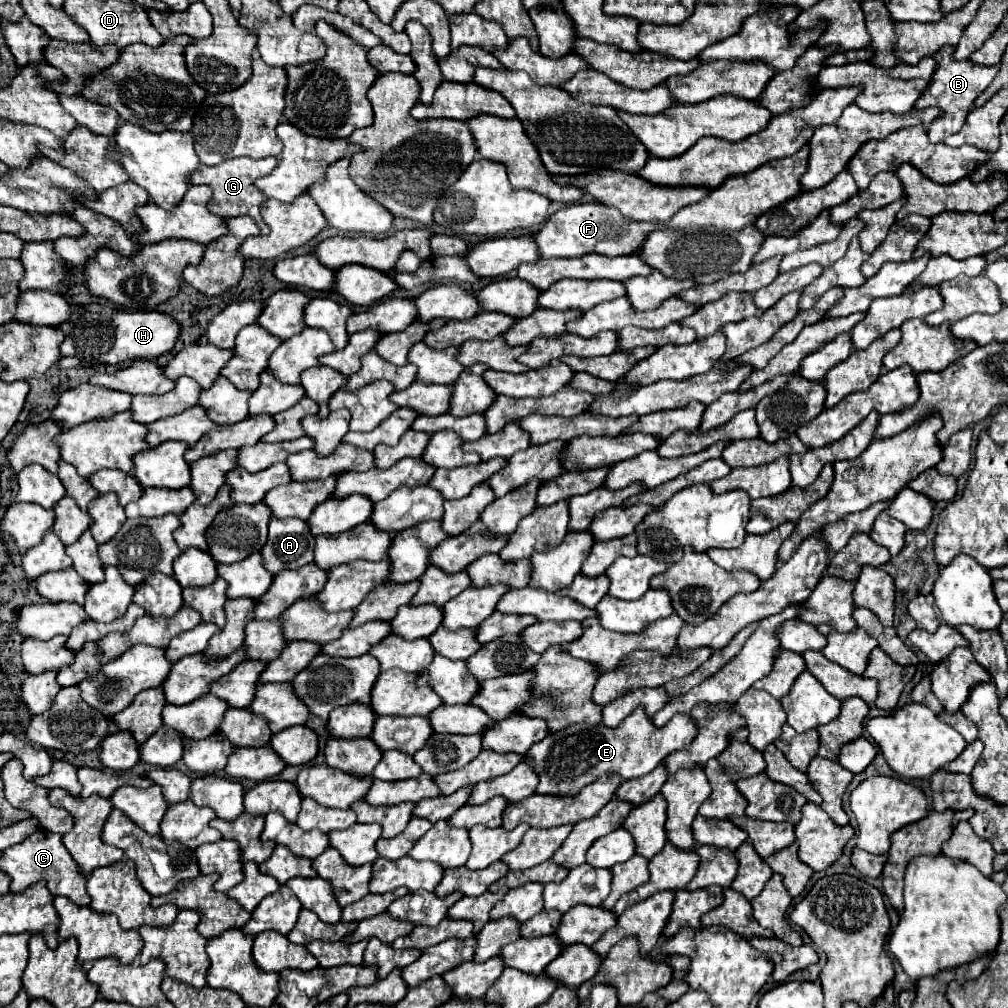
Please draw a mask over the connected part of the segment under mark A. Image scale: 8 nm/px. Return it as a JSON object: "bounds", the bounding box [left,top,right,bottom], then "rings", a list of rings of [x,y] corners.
{"bounds":[260,517,314,575],"rings":[[[296,517],[270,519],[268,541],[260,551],[264,555],[264,567],[276,575],[282,569],[300,569],[314,561],[314,537],[308,531],[308,523]]]}

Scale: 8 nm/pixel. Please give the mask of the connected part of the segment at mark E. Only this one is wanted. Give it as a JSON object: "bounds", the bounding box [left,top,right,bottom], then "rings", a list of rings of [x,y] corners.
{"bounds":[524,709,696,797],"rings":[[[634,709],[620,727],[610,729],[602,723],[594,725],[572,725],[558,733],[548,735],[546,739],[534,743],[530,751],[524,755],[532,769],[540,777],[536,793],[540,795],[558,795],[558,797],[572,797],[588,783],[594,783],[600,775],[616,773],[624,781],[642,777],[656,769],[664,757],[674,751],[686,749],[692,739],[696,737],[696,727],[688,715],[676,715],[664,727],[654,727],[652,721],[646,717],[644,709]]]}

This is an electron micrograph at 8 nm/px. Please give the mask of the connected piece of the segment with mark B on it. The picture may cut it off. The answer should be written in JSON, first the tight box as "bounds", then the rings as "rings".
{"bounds":[914,47,998,143],"rings":[[[946,47],[940,53],[934,55],[936,59],[936,71],[932,75],[932,83],[928,85],[928,91],[924,91],[924,95],[920,95],[920,99],[914,103],[914,109],[924,109],[924,107],[938,107],[942,111],[942,115],[938,119],[934,119],[928,127],[928,137],[932,143],[942,143],[948,135],[958,133],[966,121],[966,115],[972,109],[974,99],[992,83],[992,79],[998,73],[998,65],[996,67],[982,67],[982,65],[974,65],[968,59],[966,61],[956,61],[952,57],[954,47]]]}

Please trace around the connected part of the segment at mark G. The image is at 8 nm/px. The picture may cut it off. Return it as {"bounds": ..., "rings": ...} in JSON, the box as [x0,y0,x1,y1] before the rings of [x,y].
{"bounds":[188,157,276,235],"rings":[[[240,157],[240,159],[230,159],[224,161],[220,165],[214,167],[206,167],[200,165],[192,175],[188,175],[190,185],[208,185],[212,189],[212,201],[208,203],[208,209],[214,211],[214,215],[220,215],[224,219],[228,217],[242,217],[248,215],[254,219],[254,223],[260,229],[260,235],[268,235],[268,225],[262,221],[260,217],[260,205],[264,203],[264,195],[254,187],[254,181],[258,177],[268,175],[274,169],[276,161],[274,157],[264,157],[264,159],[248,159],[248,157]]]}

